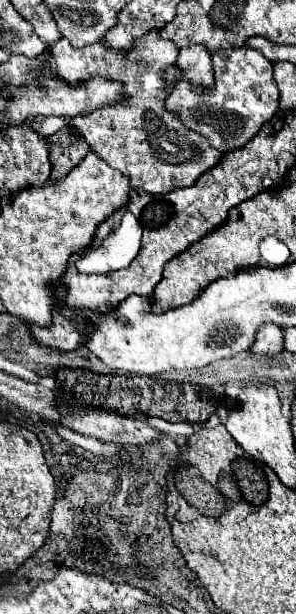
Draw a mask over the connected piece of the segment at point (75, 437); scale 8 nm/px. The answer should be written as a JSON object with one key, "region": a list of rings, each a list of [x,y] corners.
{"region":[[[54,426],[54,428],[56,428],[56,432],[58,432],[64,440],[70,440],[72,444],[82,446],[84,450],[88,450],[88,452],[96,454],[96,456],[98,456],[98,458],[102,458],[102,460],[116,456],[116,454],[118,454],[118,450],[120,450],[120,446],[116,446],[116,444],[100,442],[100,440],[96,440],[96,438],[88,438],[88,436],[76,434],[76,432],[72,432],[72,430],[64,428],[64,426]]]}

